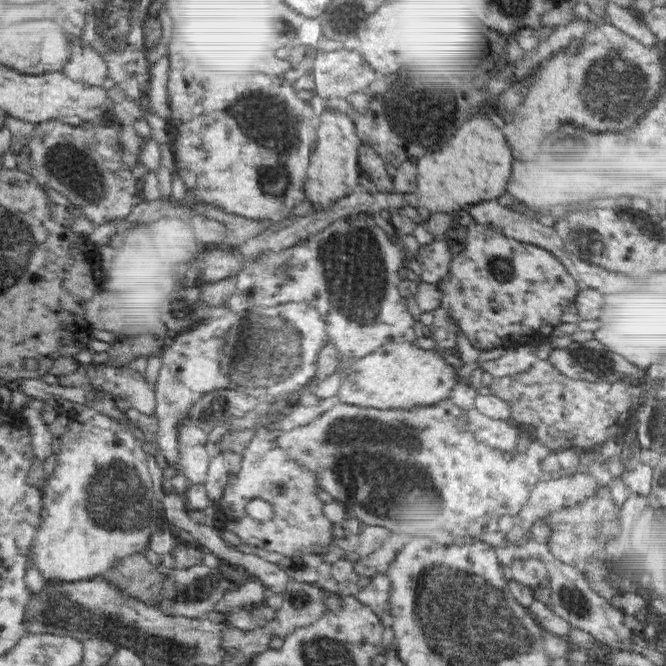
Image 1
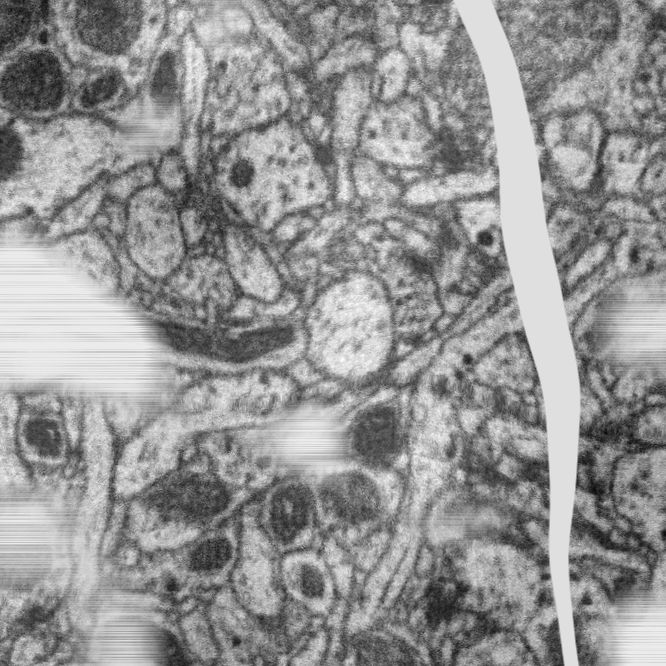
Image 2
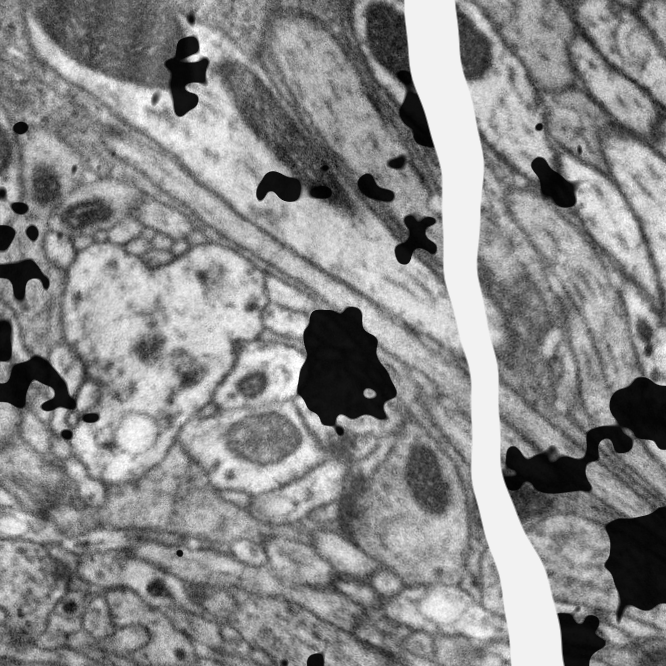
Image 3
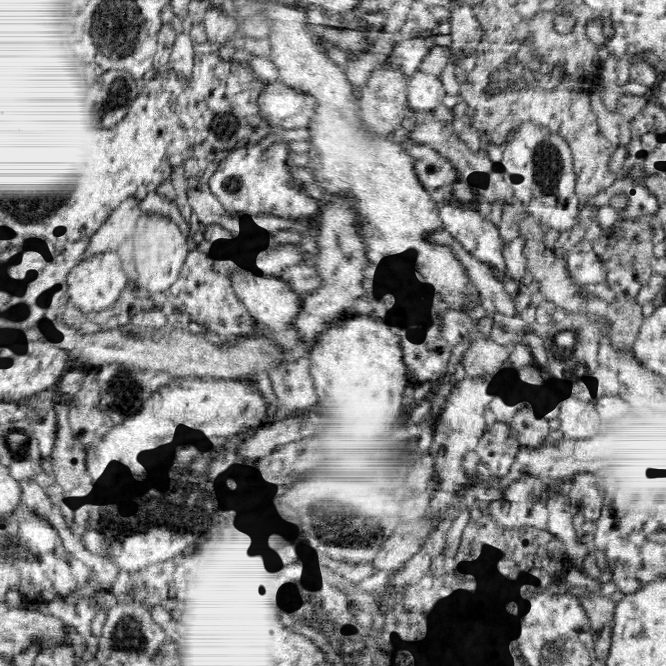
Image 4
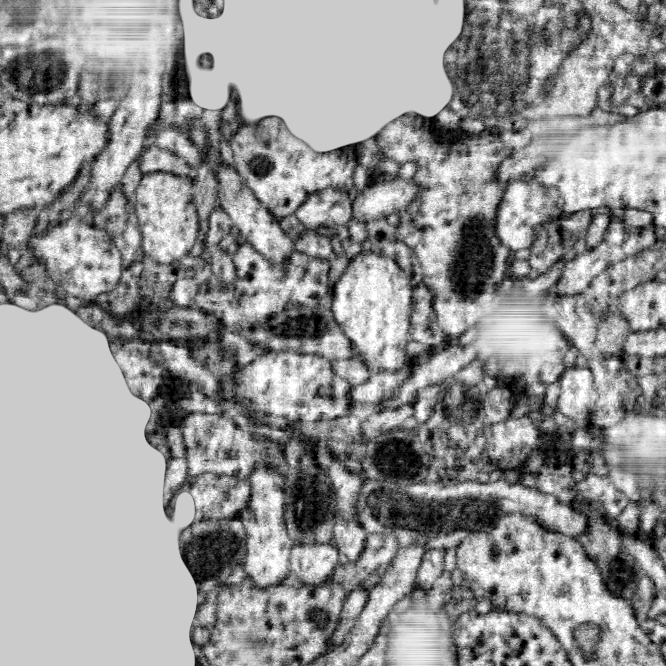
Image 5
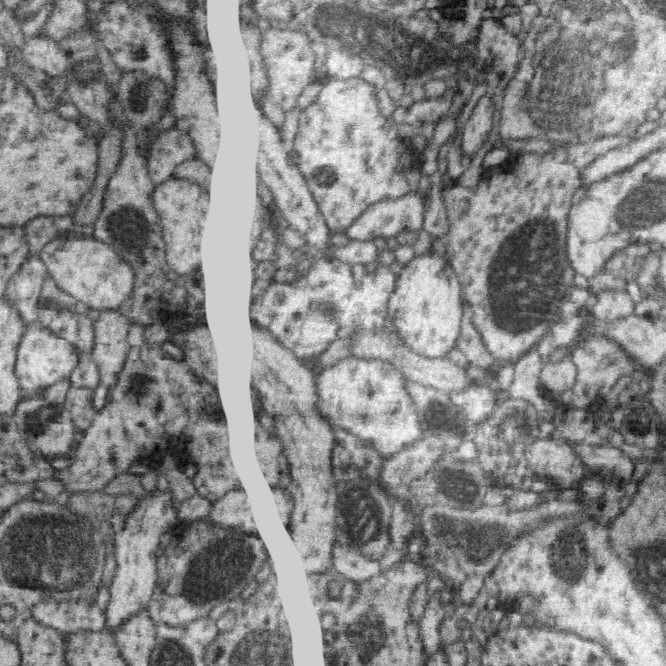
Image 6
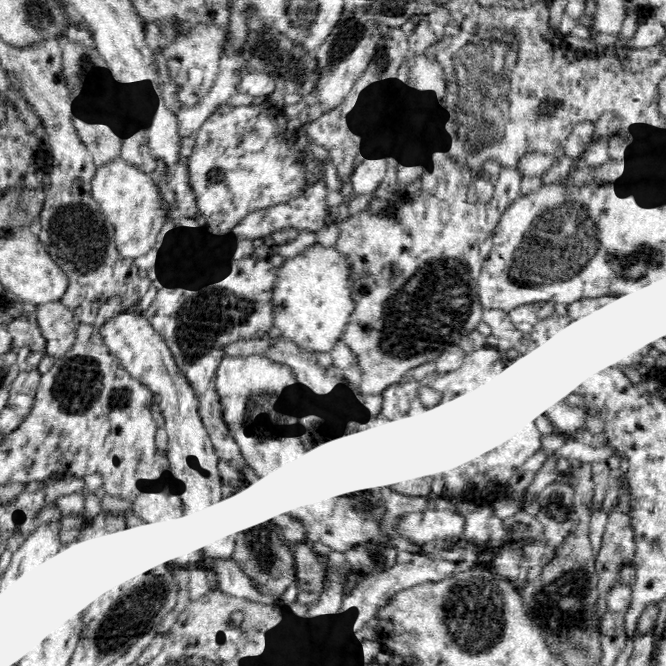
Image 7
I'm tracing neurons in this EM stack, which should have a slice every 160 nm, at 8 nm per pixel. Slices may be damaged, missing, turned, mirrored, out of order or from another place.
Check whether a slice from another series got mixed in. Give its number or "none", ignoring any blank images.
3

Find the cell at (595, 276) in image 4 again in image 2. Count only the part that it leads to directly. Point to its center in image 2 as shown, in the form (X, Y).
(597, 253)

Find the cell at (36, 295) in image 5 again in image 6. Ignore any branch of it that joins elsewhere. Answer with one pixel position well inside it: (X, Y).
(77, 328)

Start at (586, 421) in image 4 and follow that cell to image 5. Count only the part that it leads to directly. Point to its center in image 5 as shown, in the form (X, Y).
(579, 399)

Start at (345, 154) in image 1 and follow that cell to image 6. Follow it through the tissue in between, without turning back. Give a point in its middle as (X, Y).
(287, 388)

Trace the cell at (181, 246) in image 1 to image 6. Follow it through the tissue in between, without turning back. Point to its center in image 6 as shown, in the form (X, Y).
(244, 512)

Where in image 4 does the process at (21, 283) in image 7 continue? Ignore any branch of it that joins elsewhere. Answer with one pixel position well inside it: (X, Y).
(100, 283)

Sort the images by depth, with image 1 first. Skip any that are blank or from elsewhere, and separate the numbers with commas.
1, 7, 6, 5, 2, 4

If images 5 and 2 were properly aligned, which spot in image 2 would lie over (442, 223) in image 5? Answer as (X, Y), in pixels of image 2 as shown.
(428, 228)

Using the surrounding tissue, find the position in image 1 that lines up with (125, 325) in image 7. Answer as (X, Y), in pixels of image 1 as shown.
(343, 170)

